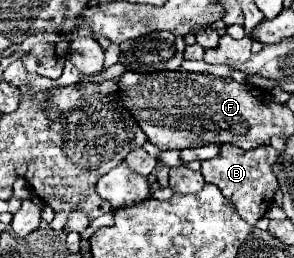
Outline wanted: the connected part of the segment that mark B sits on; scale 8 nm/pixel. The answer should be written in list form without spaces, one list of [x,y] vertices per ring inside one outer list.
[[[226,143],[224,147],[220,147],[220,153],[214,159],[202,161],[202,175],[206,183],[214,183],[222,191],[222,195],[226,195],[226,199],[234,203],[234,207],[246,223],[254,225],[274,203],[278,179],[272,171],[272,165],[276,163],[276,159],[278,151],[270,145],[260,145],[252,151],[244,151],[236,145]]]

